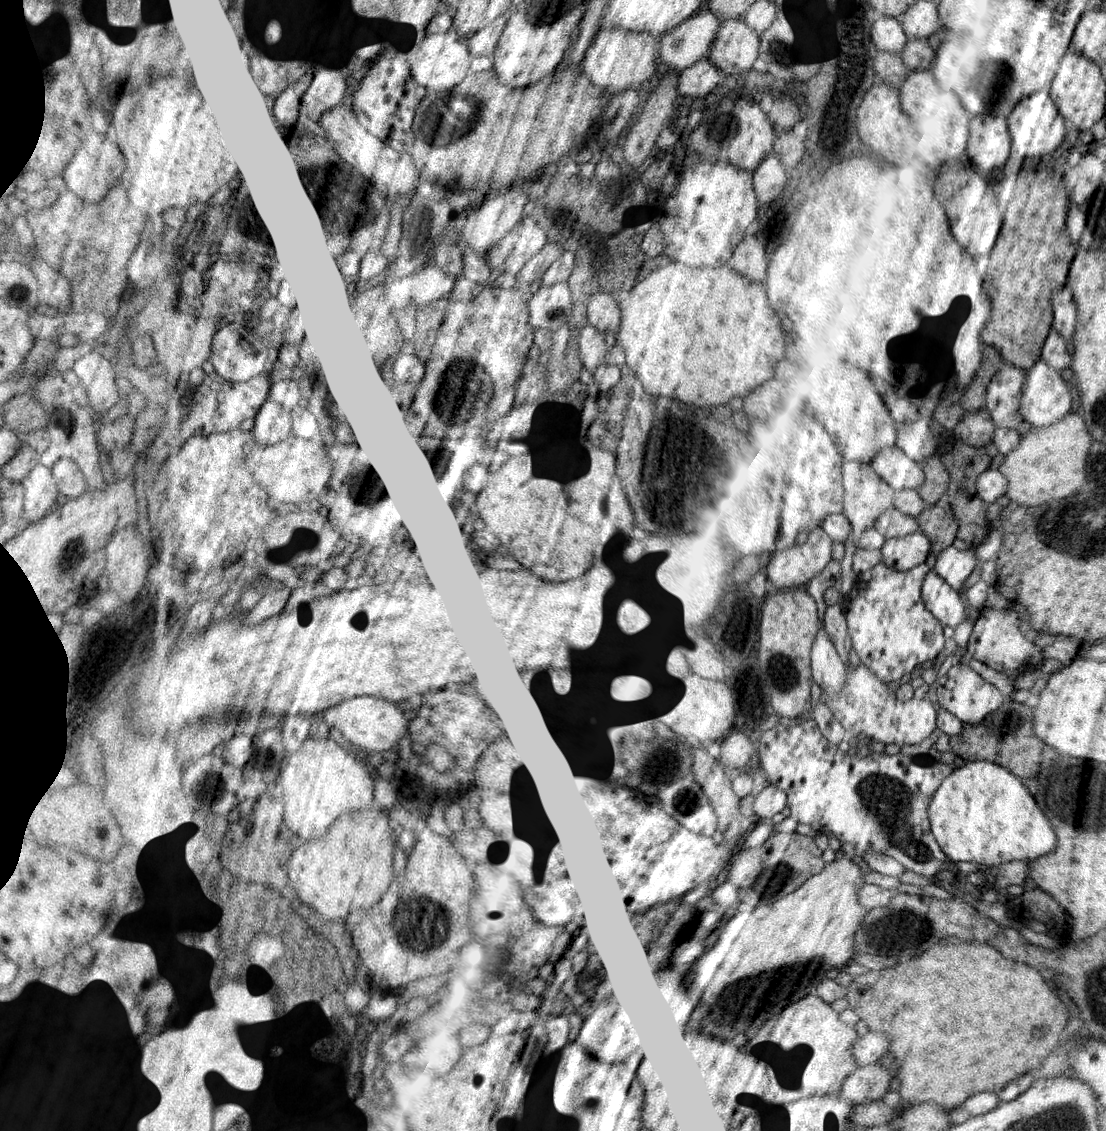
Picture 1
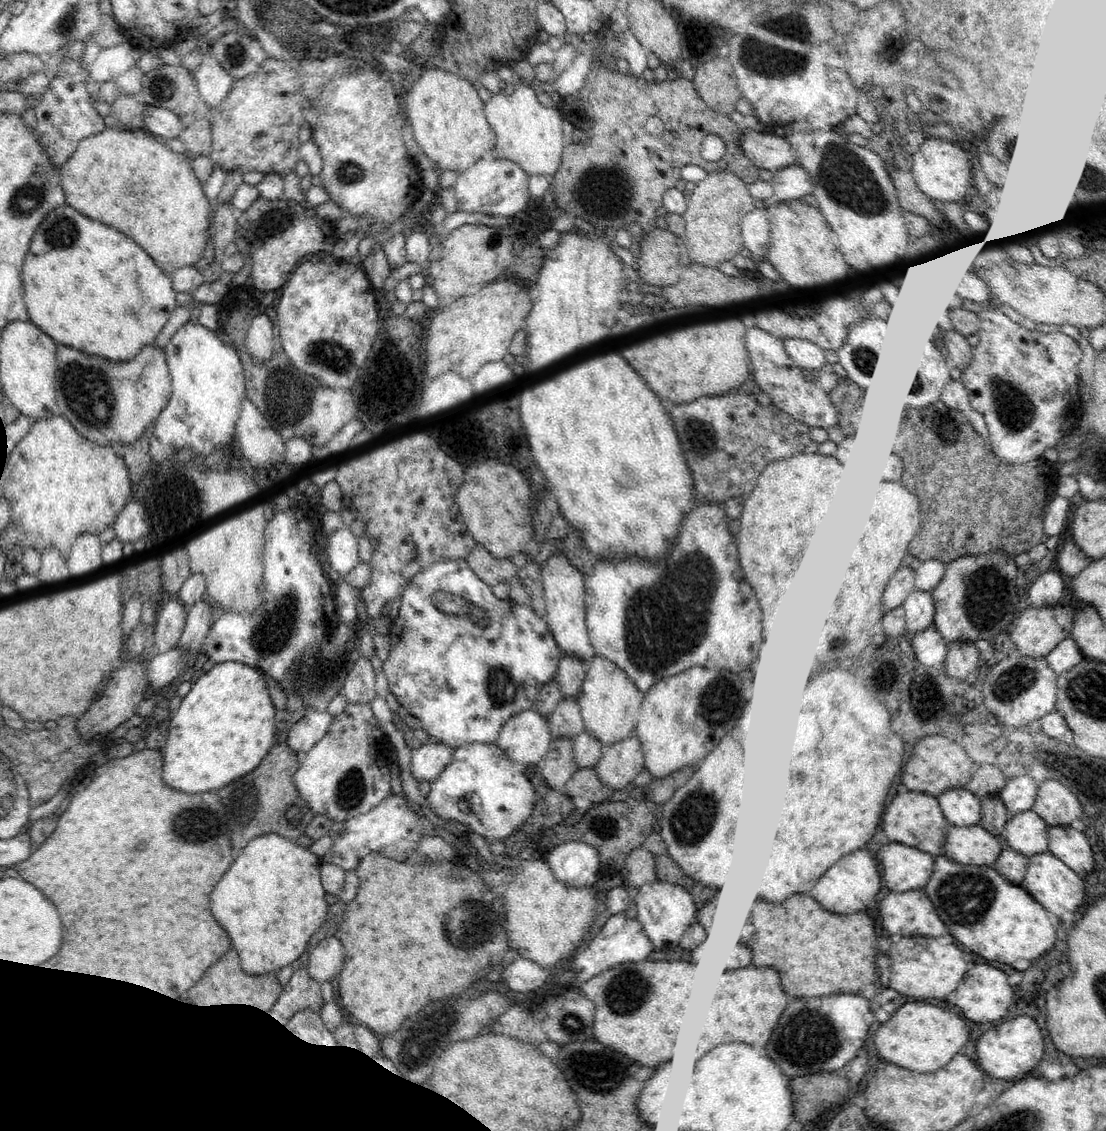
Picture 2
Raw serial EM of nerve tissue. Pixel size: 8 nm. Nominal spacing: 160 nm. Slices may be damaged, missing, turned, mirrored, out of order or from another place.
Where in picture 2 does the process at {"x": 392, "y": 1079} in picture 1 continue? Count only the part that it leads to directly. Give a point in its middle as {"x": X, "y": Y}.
{"x": 167, "y": 88}

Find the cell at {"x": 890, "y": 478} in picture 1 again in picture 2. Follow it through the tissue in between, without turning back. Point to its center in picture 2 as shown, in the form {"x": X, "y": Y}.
{"x": 620, "y": 766}

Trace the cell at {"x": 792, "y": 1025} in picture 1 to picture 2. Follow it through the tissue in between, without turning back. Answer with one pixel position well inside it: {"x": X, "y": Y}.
{"x": 53, "y": 485}

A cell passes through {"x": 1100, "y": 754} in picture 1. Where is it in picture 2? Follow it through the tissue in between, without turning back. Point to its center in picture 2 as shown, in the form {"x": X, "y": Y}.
{"x": 269, "y": 899}

